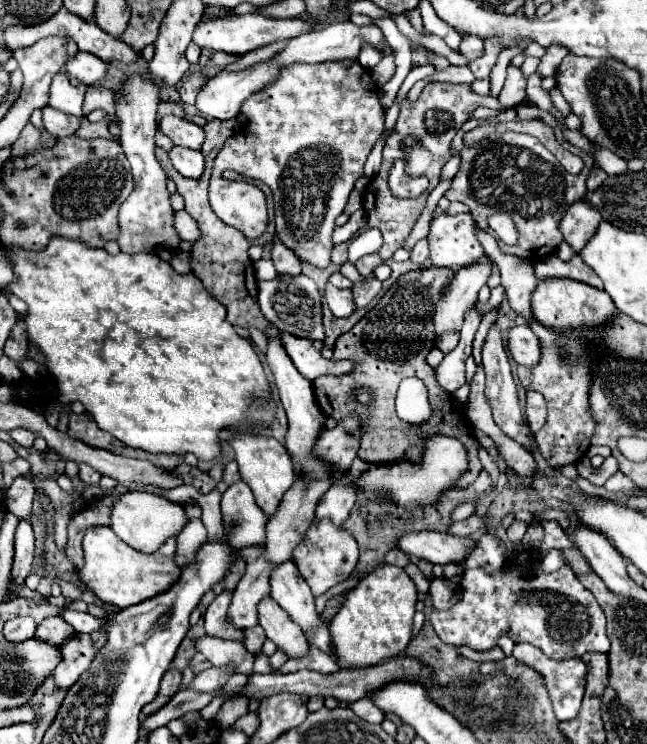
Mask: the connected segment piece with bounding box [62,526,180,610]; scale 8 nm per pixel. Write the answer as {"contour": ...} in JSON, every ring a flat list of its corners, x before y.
{"contour":[[90,526,84,534,82,548,84,548,82,568,74,568,72,572,62,574,62,578,68,582,70,580,80,582,84,588,92,590,102,602,112,604,120,610,168,590,170,584,180,576,180,568,174,564,176,536,170,536,170,540,166,540,166,544,158,548,158,552,146,554,124,544,108,526]]}

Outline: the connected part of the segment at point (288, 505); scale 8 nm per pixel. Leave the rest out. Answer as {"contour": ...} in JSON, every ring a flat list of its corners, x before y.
{"contour":[[296,480,288,492,284,494,278,510,268,518,266,524,266,542,260,546,248,546,240,550,240,556,246,560,246,574,242,576,242,580,238,582,236,590,234,590,234,598,230,604,230,620,238,626,238,628,250,628,258,624,258,604,260,600,270,596,270,572,292,558,294,548,298,546,298,542,302,540,302,536,306,534,306,528,310,528,312,520,314,520,314,510,316,504,320,500,320,496,330,488,330,480,320,480,320,482,302,482]]}

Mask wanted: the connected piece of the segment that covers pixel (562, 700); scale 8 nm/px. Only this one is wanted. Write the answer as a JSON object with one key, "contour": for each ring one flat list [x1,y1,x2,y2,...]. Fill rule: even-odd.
{"contour":[[516,644,512,656,518,662,536,670,544,678,544,686,546,686,546,692,550,696,550,702,554,706,554,714,556,714,558,720,572,720,578,714,580,702,582,702,582,696,584,696,584,684,586,684,586,664,582,662,582,658,552,660,540,648,534,648,530,644]]}

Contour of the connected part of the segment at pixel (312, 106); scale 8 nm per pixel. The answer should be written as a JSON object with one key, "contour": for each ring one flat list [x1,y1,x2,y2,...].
{"contour":[[350,59,292,64,280,72,280,78,274,84,250,96,240,110,246,114,248,124,226,140,214,160,212,174,234,170,242,176,262,180,274,194,278,238,282,244,286,244,298,258,318,268,326,268,330,264,330,234,334,230,334,220,344,212,354,182,362,176,364,162,384,130,384,108,371,72,358,60]]}

